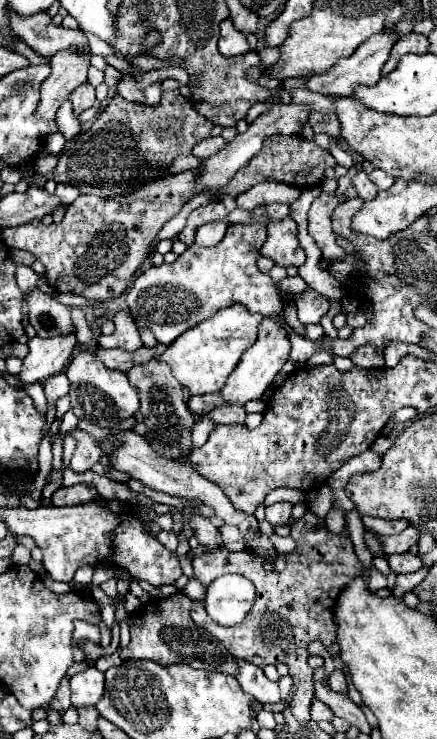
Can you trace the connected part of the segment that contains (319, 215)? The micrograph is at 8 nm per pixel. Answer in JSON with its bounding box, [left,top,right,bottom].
[308,193,344,263]

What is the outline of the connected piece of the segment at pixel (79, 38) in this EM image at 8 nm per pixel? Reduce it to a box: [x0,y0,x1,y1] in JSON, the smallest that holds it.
[6,7,88,57]

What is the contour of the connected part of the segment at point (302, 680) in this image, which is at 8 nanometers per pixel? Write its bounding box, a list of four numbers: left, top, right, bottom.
[190,511,387,723]

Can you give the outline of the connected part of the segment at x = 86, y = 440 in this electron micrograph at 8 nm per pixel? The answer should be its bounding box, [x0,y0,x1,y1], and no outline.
[70,427,110,473]

